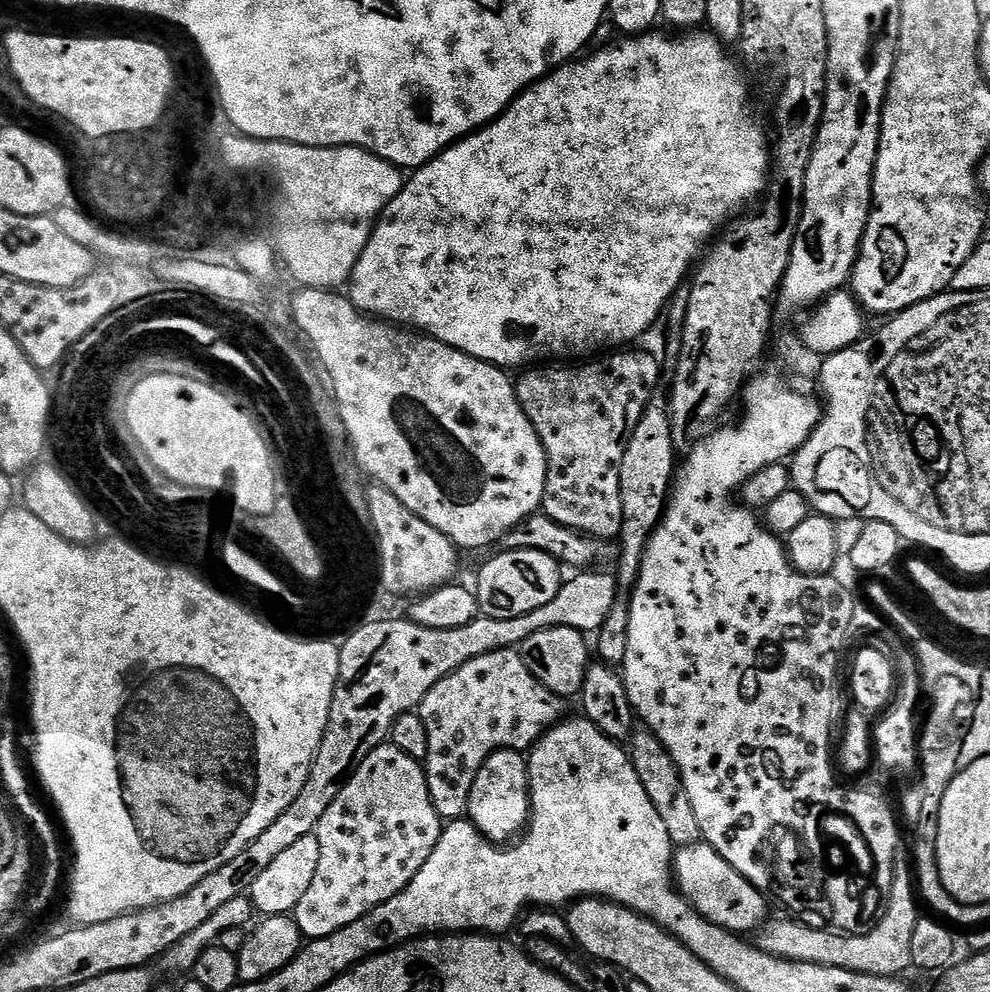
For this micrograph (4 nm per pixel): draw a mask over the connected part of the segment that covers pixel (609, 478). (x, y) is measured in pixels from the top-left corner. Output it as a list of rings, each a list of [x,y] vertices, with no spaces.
[[[616,350],[603,358],[580,362],[575,366],[536,366],[525,371],[521,380],[515,381],[518,402],[526,418],[530,418],[548,459],[543,515],[601,542],[615,541],[620,535],[622,454],[626,454],[634,426],[638,426],[649,402],[657,395],[656,383],[660,380],[660,364],[650,353],[628,351],[632,350]]]

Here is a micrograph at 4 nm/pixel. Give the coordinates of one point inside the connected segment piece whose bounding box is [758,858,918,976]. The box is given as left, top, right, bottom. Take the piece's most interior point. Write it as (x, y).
(885, 950)

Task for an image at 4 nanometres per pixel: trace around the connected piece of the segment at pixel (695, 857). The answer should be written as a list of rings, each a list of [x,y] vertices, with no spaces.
[[[708,844],[679,847],[673,853],[673,879],[684,900],[712,925],[742,936],[748,934],[744,932],[755,933],[767,921],[768,906],[763,891],[742,877]]]

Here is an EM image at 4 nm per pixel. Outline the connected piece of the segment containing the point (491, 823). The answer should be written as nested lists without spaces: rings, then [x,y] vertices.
[[[510,748],[490,754],[482,770],[478,770],[478,778],[474,778],[474,786],[468,795],[467,819],[476,825],[476,829],[486,839],[504,846],[523,833],[529,811],[528,766],[525,757]]]

